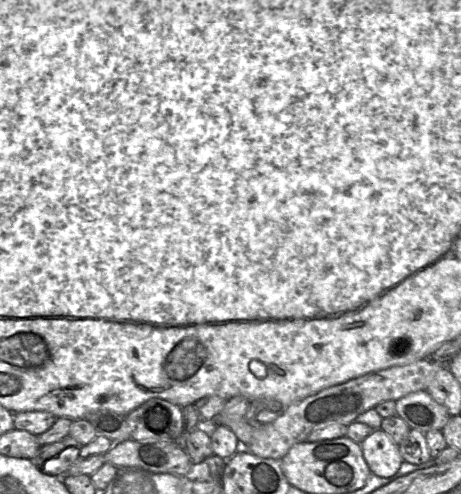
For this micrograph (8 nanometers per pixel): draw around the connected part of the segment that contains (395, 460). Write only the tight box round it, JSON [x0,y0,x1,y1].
[360,429,403,477]

